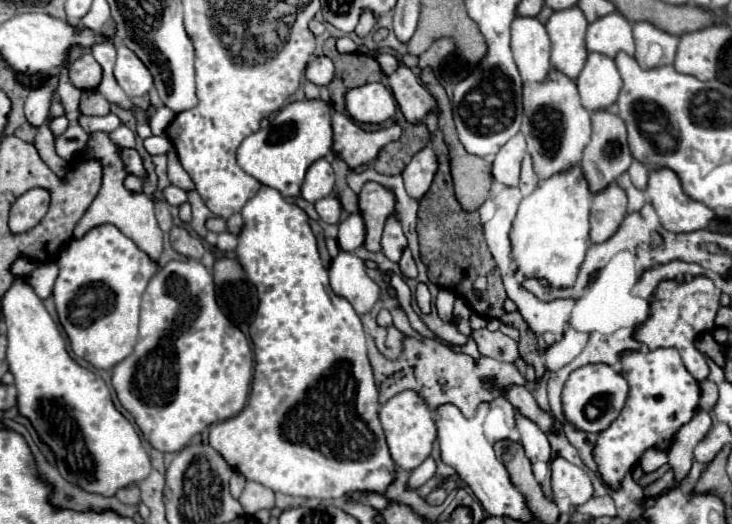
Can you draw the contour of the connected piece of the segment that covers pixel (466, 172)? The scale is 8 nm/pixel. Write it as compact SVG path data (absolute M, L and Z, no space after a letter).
M425 67L421 71L421 81L425 83L425 87L435 95L437 99L437 115L439 115L439 129L443 133L443 139L449 147L449 155L451 155L451 175L453 175L453 185L455 185L455 195L457 195L457 201L461 203L461 207L465 211L477 211L483 201L489 197L489 189L491 189L491 163L487 163L485 159L477 157L477 155L471 155L465 151L465 147L461 145L459 137L457 137L457 131L455 131L455 125L453 125L453 111L451 111L451 101L443 89L443 85L437 81L437 77L433 75L433 69L431 67Z

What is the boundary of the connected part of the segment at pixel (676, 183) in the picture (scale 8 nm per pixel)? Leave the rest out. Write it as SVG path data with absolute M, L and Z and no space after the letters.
M667 167L655 169L655 171L649 173L649 183L647 183L645 195L653 203L657 215L659 215L659 219L661 219L661 223L663 223L663 227L667 231L673 231L673 233L689 233L689 231L697 231L697 229L707 227L707 223L715 219L715 211L711 207L707 207L705 203L695 201L695 199L691 199L691 197L685 195L677 173L671 171L671 169L667 169Z

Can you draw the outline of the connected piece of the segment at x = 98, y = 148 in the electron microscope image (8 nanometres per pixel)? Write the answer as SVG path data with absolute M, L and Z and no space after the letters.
M93 133L89 137L89 143L85 145L83 153L77 157L77 161L99 161L103 167L103 183L101 189L95 197L95 201L89 205L89 209L85 211L85 215L79 219L79 223L75 225L73 235L75 237L83 237L91 227L101 225L101 223L111 223L115 225L123 235L131 237L139 249L147 251L147 255L151 255L151 259L159 259L161 255L161 243L163 243L163 233L155 221L155 211L153 211L153 199L149 195L135 193L129 191L125 187L125 179L129 177L125 163L121 159L121 149L119 145L115 145L111 141L111 137L107 133Z

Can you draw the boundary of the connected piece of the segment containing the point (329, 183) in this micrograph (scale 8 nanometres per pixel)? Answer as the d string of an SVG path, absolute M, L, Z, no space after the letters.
M327 159L315 161L305 175L303 187L301 187L301 197L307 199L309 203L315 203L323 197L329 197L335 187L335 173L333 167Z

